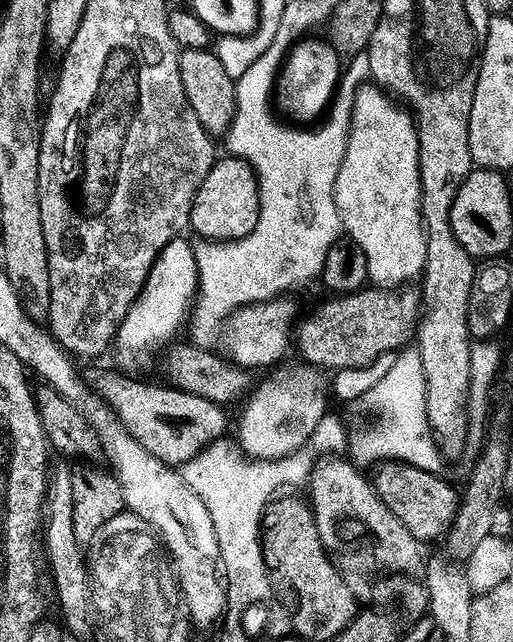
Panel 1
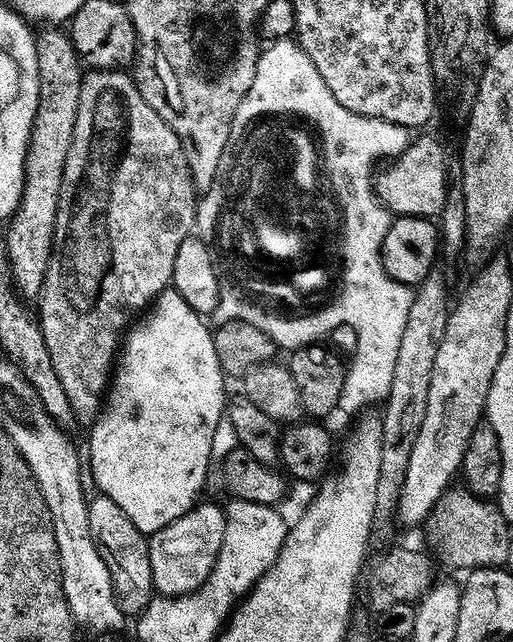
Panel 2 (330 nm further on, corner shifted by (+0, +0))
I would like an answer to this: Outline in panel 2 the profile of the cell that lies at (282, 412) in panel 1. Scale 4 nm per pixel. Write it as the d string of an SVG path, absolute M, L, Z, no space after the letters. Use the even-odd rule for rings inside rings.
M198 502L190 511L182 514L182 518L147 537L152 586L161 597L184 596L187 592L196 591L216 565L222 550L222 538L226 534L226 518L221 505L204 503Z

